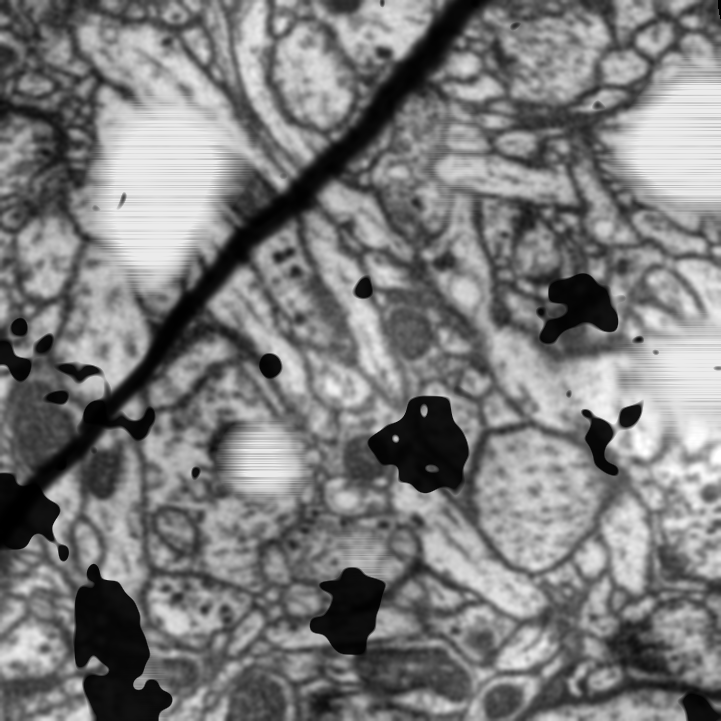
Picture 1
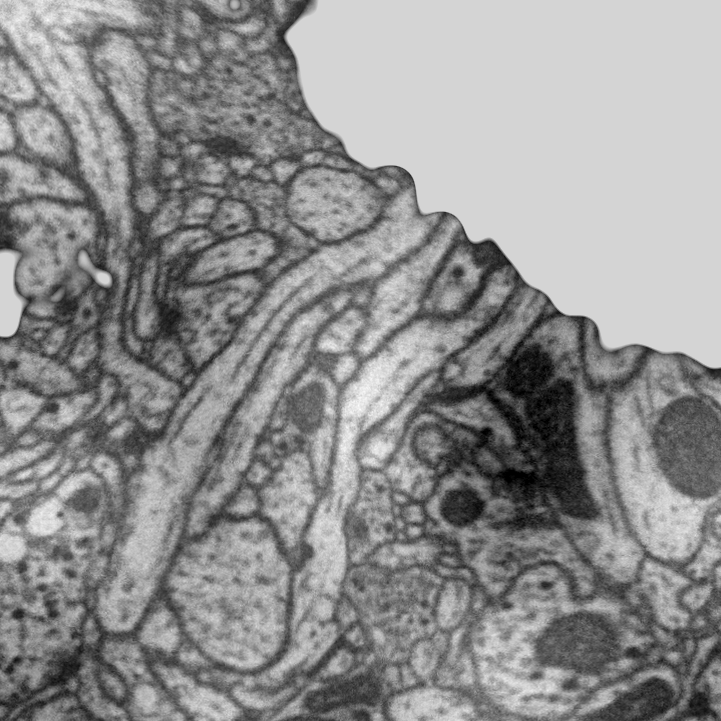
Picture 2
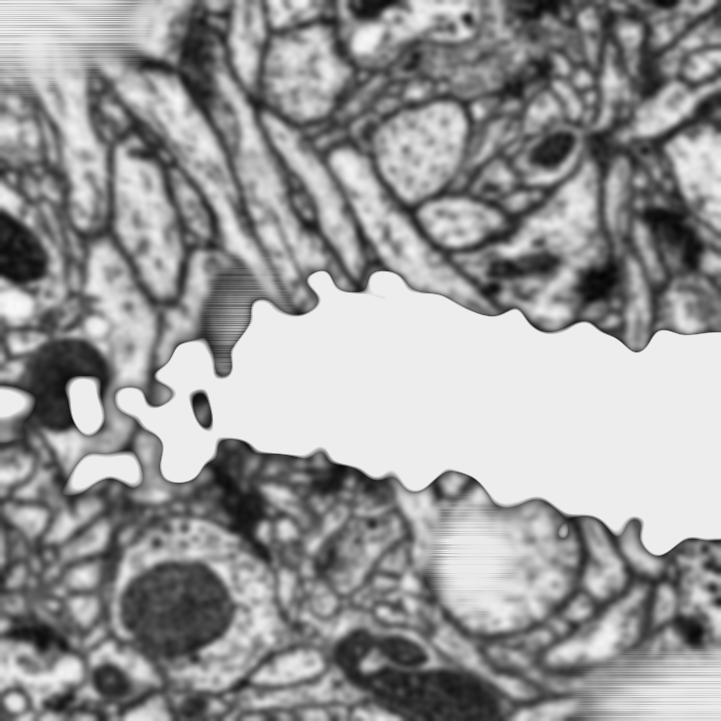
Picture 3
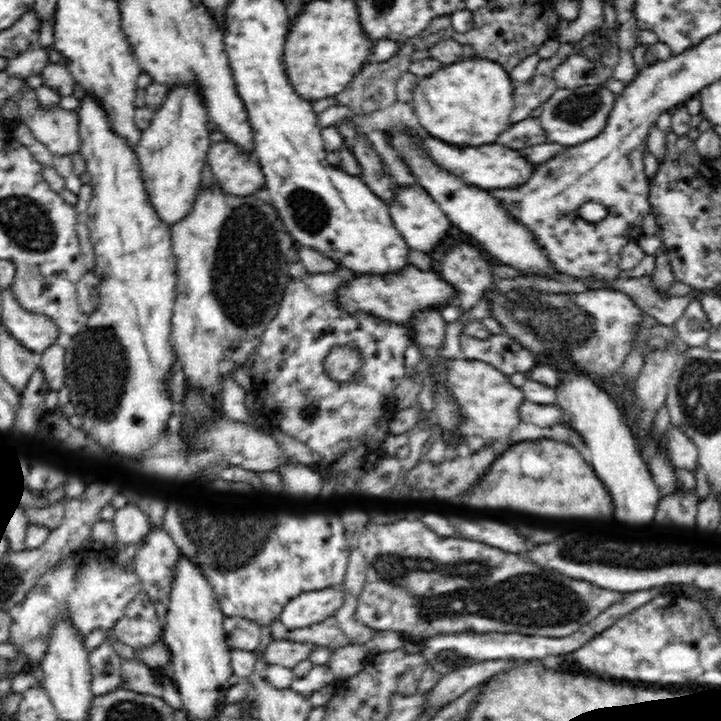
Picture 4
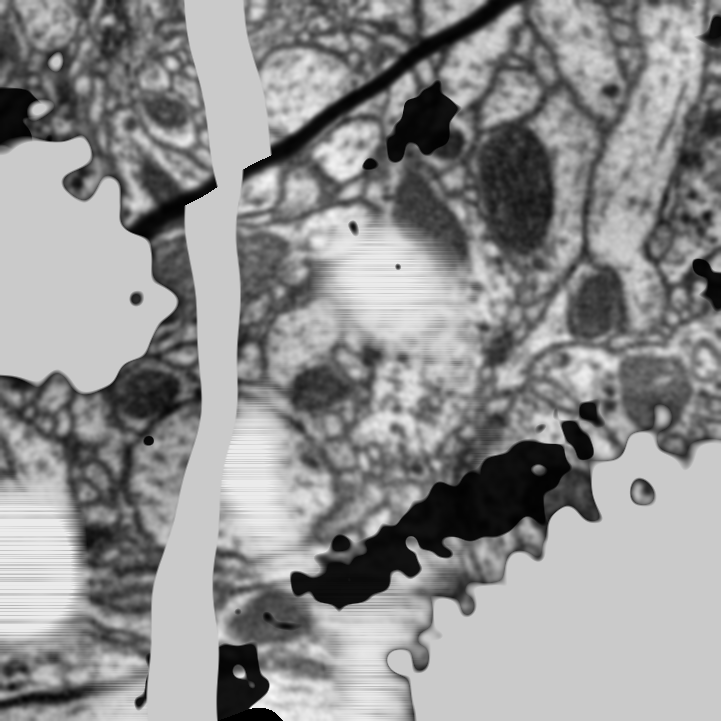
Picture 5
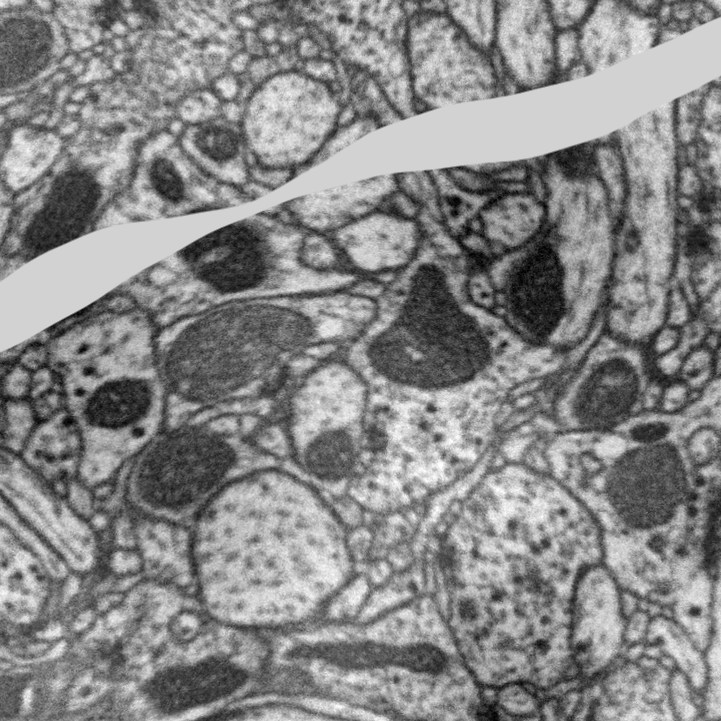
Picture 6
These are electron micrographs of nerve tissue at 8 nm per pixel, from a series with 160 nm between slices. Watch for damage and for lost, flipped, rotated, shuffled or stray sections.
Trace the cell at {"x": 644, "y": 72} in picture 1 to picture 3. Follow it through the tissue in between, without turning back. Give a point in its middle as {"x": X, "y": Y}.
{"x": 703, "y": 65}

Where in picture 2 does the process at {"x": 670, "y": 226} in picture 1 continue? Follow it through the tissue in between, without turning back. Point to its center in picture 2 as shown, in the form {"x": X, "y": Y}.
{"x": 86, "y": 315}

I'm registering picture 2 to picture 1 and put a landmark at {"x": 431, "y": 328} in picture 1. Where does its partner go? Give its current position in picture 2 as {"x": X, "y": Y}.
{"x": 285, "y": 410}

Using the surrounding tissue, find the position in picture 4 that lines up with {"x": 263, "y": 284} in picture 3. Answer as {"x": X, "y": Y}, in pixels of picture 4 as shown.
{"x": 278, "y": 239}

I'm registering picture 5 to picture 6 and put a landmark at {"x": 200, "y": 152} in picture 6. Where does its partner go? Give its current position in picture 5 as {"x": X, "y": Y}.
{"x": 169, "y": 122}

